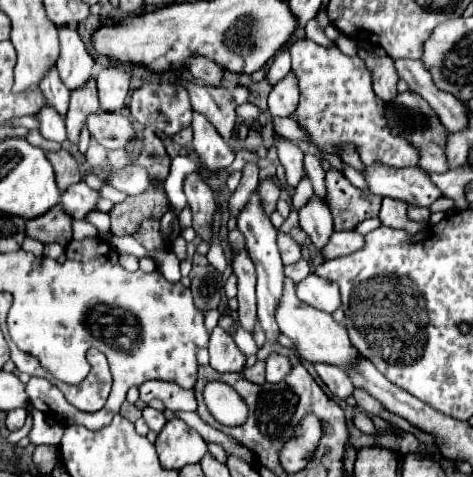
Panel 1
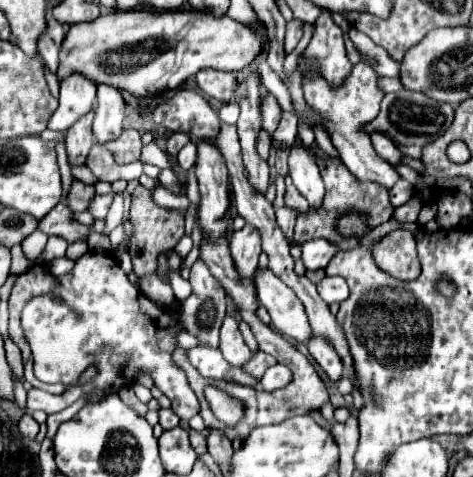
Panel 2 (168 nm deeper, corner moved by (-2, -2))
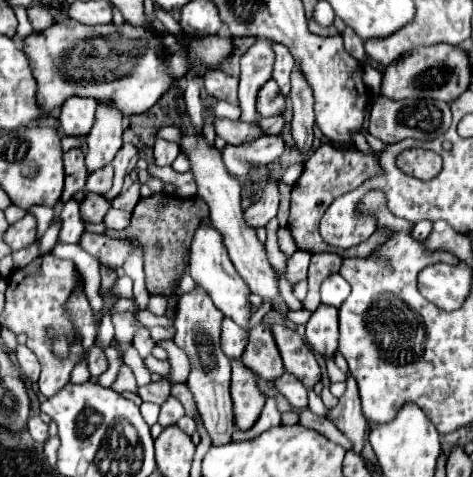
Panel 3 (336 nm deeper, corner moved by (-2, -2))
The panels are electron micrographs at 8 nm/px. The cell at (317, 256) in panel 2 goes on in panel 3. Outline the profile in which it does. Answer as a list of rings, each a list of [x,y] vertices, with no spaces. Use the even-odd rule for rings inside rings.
[[[296,251],[286,265],[286,279],[294,287],[296,283],[306,279],[308,273],[308,263],[310,263],[310,253],[308,251]]]

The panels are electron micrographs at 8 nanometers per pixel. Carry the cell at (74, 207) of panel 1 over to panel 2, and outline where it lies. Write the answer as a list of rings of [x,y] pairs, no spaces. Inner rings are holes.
[[[106,193],[106,195],[94,195],[90,199],[90,205],[88,205],[88,211],[92,213],[94,219],[104,219],[108,209],[112,205],[112,193]]]

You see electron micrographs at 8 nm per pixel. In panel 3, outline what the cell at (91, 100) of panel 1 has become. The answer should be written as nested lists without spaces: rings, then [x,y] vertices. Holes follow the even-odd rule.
[[[72,149],[64,153],[64,169],[66,169],[66,183],[62,191],[62,203],[72,199],[76,191],[82,191],[86,185],[86,165],[84,165],[84,153],[80,149]]]

